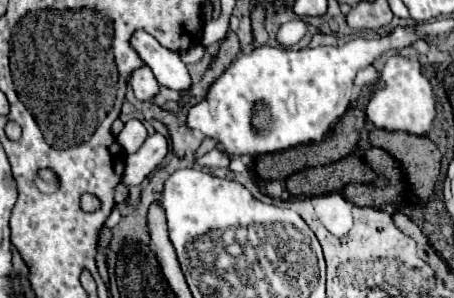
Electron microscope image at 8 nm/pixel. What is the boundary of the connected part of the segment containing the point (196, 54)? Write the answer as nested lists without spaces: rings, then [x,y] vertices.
[[[199,43],[199,45],[193,45],[191,49],[187,49],[187,51],[181,51],[181,59],[185,61],[185,63],[197,63],[197,61],[201,61],[203,59],[203,55],[205,55],[205,47]]]

